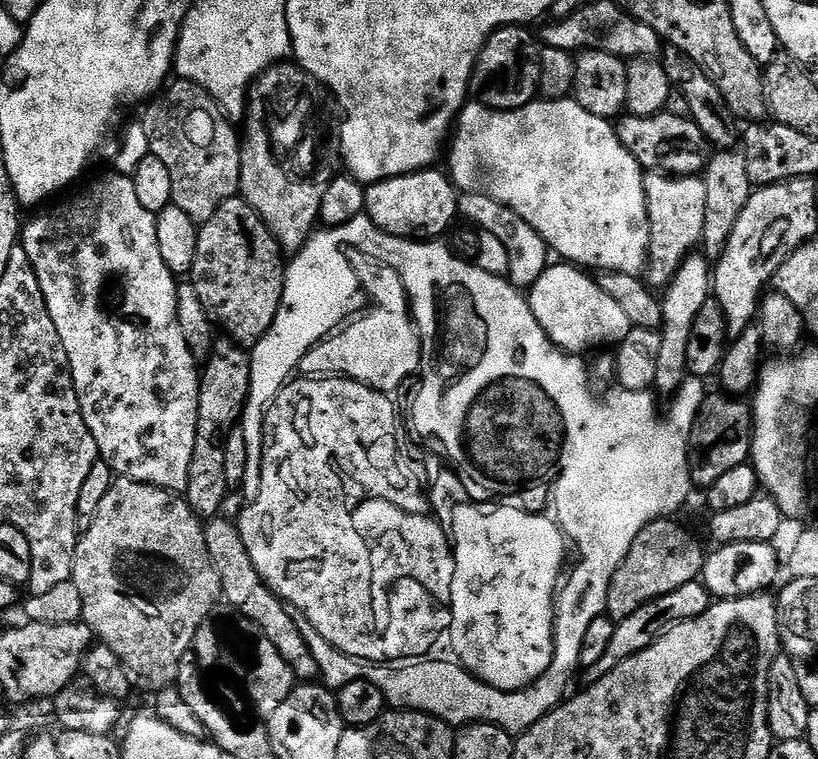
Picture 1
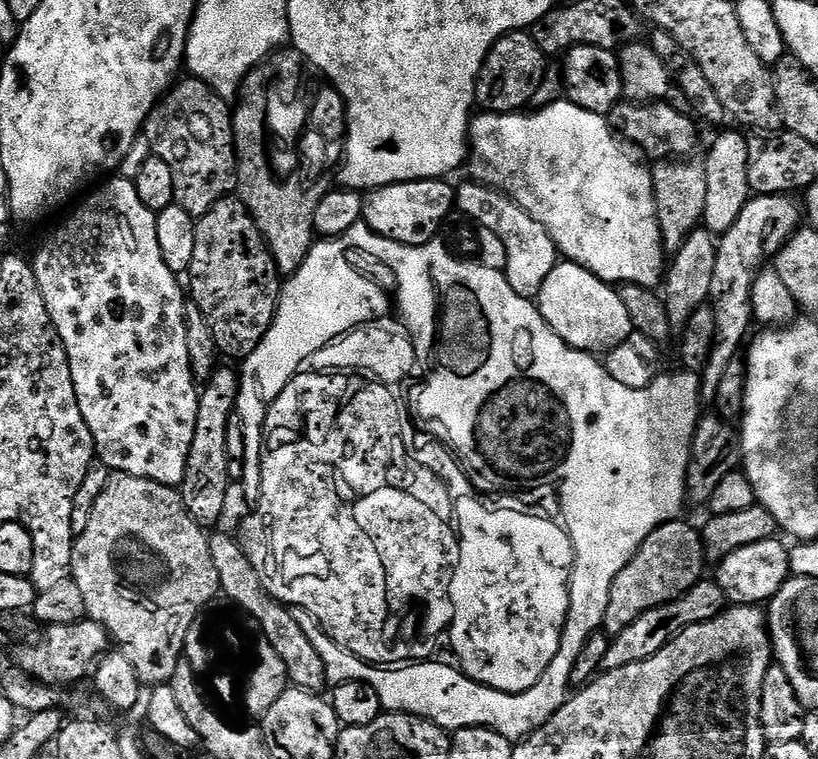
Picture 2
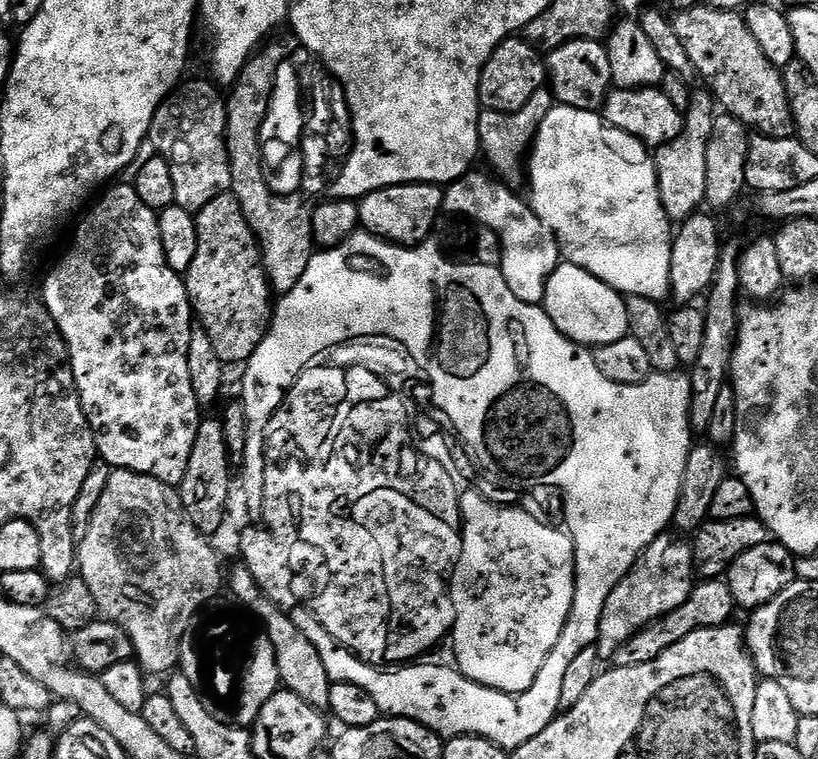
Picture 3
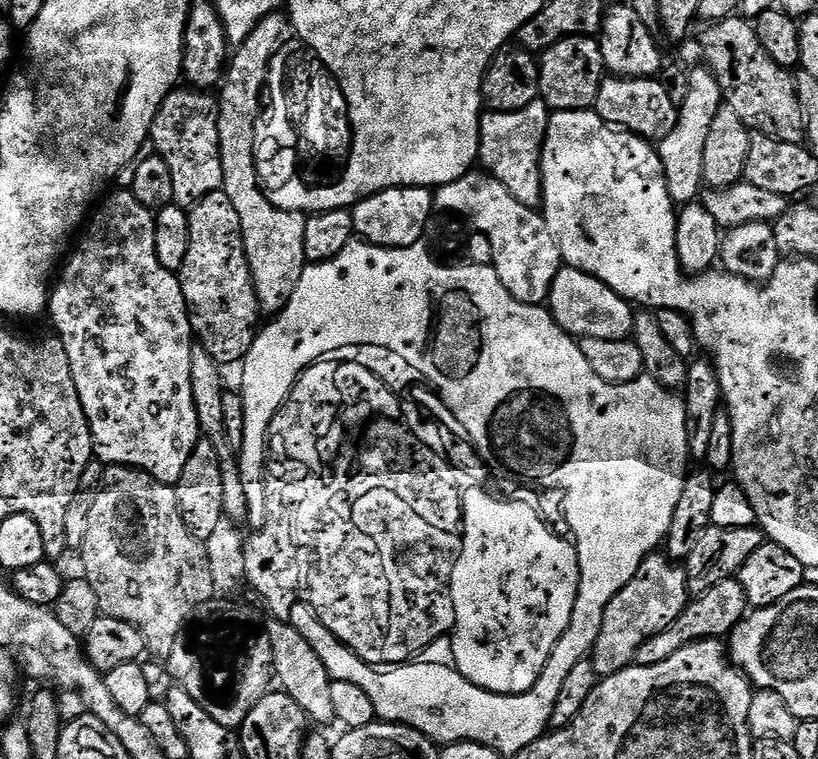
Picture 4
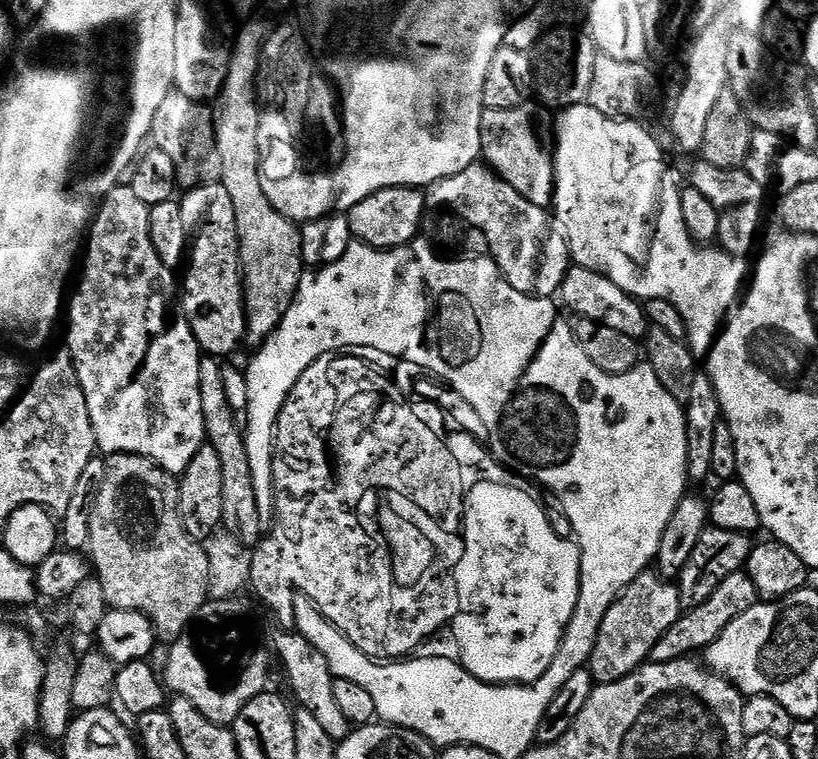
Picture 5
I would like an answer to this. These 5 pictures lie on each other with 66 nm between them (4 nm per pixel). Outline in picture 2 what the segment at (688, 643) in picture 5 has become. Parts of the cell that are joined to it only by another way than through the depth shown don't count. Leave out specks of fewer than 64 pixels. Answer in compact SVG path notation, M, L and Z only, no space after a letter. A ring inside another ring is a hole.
M701 578L694 586L690 586L690 590L686 590L686 594L682 594L674 602L666 602L654 610L646 610L646 614L642 614L642 618L634 618L634 622L630 622L630 626L626 626L622 634L611 637L606 658L602 658L600 663L601 669L605 672L622 670L622 666L642 662L658 654L658 650L662 650L682 630L698 622L710 622L710 618L723 612L725 607L722 586L718 586L715 579Z

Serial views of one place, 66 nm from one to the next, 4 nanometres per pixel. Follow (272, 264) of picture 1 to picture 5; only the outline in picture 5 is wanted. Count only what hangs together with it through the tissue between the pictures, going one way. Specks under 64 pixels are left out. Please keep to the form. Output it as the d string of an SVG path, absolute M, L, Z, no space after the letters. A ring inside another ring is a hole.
M205 182L197 188L189 188L179 201L182 222L186 222L189 234L186 267L182 276L182 311L188 319L192 333L200 344L201 353L225 358L246 340L246 314L244 313L244 273L240 266L240 235L234 218L234 202L226 194L226 186L219 182Z

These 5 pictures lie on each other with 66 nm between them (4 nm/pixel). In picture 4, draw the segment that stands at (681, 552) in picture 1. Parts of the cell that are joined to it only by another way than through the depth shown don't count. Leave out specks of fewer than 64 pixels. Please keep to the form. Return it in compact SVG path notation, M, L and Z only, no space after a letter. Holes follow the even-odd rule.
M657 550L648 555L638 566L638 574L614 594L606 614L602 618L602 631L598 633L598 642L592 647L591 662L597 677L613 676L636 663L638 650L642 642L662 634L682 610L686 610L690 593L688 574L683 563L671 560L663 551Z

